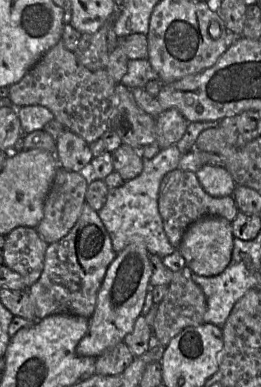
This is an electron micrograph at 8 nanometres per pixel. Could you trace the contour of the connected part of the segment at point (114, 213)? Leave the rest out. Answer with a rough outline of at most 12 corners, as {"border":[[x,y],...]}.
{"border":[[175,145],[143,160],[138,177],[109,189],[97,213],[116,253],[143,243],[161,258],[170,244],[158,209]]}

